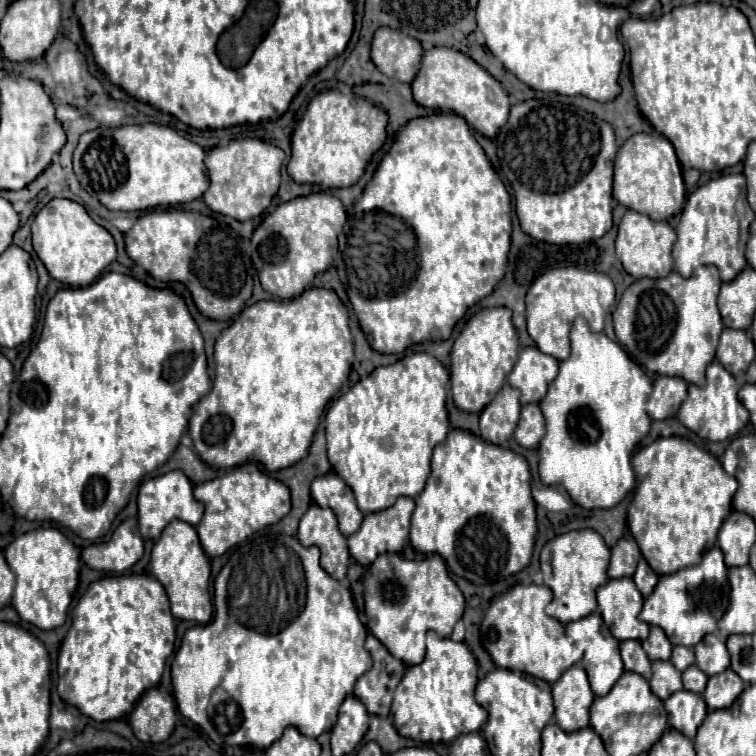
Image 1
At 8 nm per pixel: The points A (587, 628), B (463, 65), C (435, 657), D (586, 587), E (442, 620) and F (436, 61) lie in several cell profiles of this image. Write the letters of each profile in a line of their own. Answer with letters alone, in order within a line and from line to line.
A
B F
C
D
E

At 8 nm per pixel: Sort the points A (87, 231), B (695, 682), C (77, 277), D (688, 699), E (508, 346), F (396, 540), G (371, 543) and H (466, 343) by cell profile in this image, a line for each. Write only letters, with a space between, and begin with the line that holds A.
A C
B
D
E H
F G

